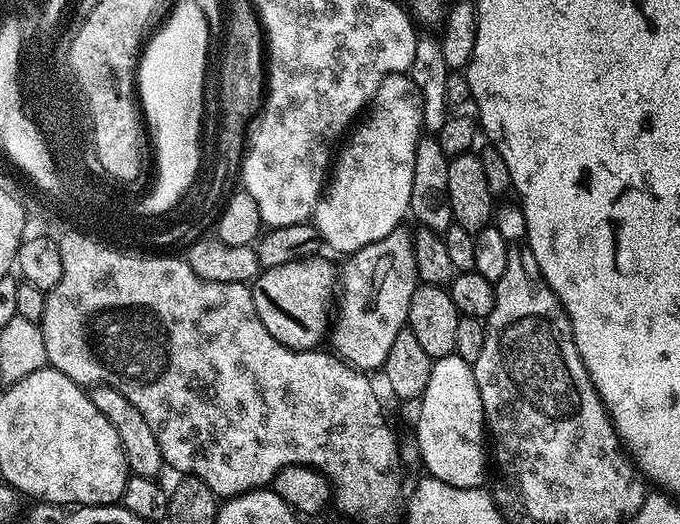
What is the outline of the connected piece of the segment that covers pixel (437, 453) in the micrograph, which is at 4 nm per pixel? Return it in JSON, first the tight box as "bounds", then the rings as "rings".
{"bounds":[416,354,486,487],"rings":[[[455,354],[433,360],[430,382],[426,382],[426,390],[418,401],[418,407],[420,413],[416,416],[416,444],[428,467],[427,475],[450,486],[481,487],[485,483],[486,425],[472,365]]]}

